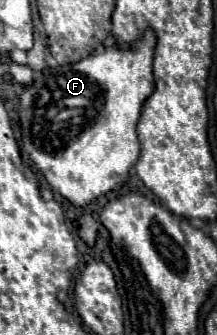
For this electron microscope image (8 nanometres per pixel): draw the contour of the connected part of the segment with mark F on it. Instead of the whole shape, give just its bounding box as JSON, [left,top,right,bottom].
[20,31,156,205]

